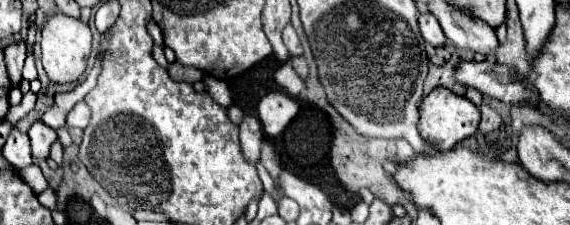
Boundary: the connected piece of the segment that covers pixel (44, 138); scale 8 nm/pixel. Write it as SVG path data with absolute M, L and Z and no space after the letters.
M37 121L37 123L33 123L31 129L29 129L29 137L31 137L33 157L35 157L35 159L47 159L51 145L57 141L55 129L47 127L43 121Z

